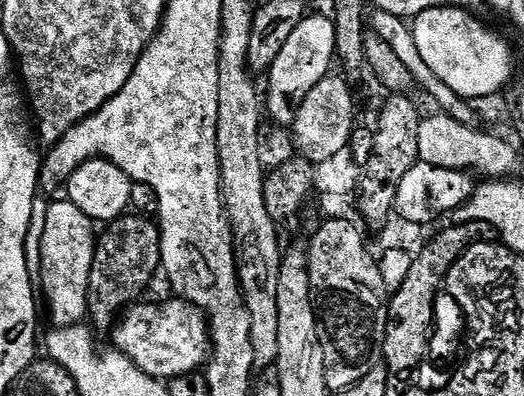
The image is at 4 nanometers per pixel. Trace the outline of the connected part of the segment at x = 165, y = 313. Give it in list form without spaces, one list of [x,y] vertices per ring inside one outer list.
[[[172,297],[171,302],[140,301],[127,307],[114,331],[114,349],[132,358],[141,372],[150,378],[170,380],[194,374],[206,363],[211,348],[207,316],[192,302]]]

